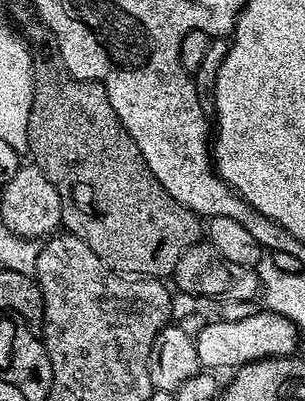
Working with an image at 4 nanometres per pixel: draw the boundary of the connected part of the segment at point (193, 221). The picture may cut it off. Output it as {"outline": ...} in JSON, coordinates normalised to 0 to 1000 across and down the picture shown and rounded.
{"outline":[[[200,145],[151,147],[111,162],[111,249],[92,292],[95,384],[170,451],[203,504],[203,566],[243,586],[367,676],[416,691],[531,696],[567,688],[590,631],[666,594],[666,549],[577,501],[511,451],[472,401],[446,352],[407,322],[380,272],[354,252],[331,207],[246,197]]]}

